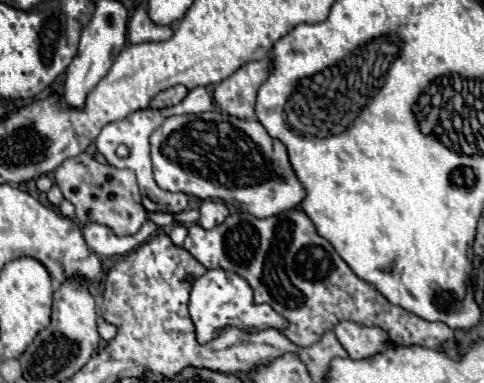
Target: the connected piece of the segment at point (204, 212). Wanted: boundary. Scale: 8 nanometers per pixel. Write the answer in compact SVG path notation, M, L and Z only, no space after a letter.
M203 201L199 205L199 225L203 229L213 229L225 221L229 215L229 209L225 207L223 201Z

